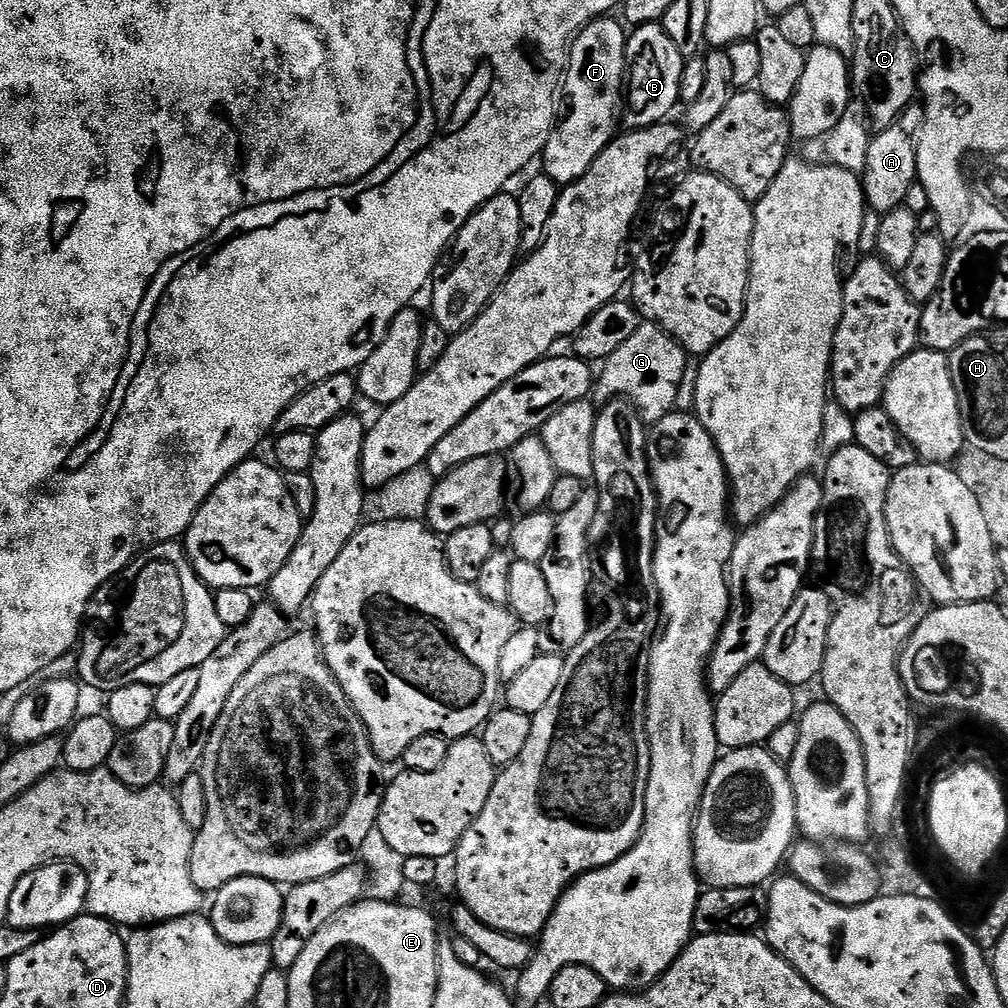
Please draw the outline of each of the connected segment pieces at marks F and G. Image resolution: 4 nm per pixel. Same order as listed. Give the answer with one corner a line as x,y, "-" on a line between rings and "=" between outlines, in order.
612,19
591,20
581,32
576,33
568,49
568,63
562,72
562,94
564,92
568,99
568,113
565,116
563,113
562,119
553,127
542,153
543,175
561,186
572,184
587,174
592,168
594,158
598,158
598,154
606,150
606,146
618,132
616,124
618,128
618,117
622,112
622,93
626,88
628,36
624,32
625,25
619,19
=
641,322
638,330
599,365
591,399
600,406
611,400
626,399
636,408
645,425
657,424
675,409
678,386
682,386
682,374
686,374
689,362
689,353
674,337
654,323

